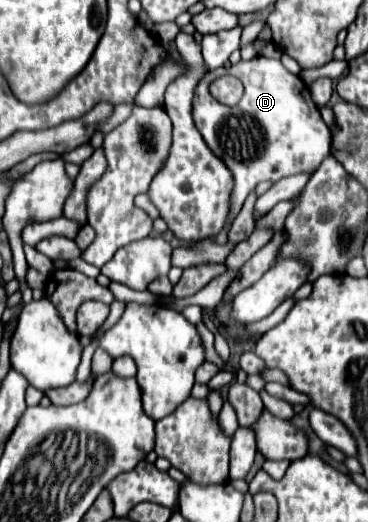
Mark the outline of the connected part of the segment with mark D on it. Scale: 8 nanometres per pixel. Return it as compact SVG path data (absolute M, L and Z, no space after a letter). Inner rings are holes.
M260 55L252 61L240 61L230 67L206 71L200 79L200 85L196 85L192 119L206 145L228 165L236 181L229 222L220 235L212 237L220 243L228 239L230 226L242 209L244 199L260 181L268 179L276 183L288 175L316 171L322 159L330 153L330 129L314 105L308 87L298 75L286 71L280 59L268 59ZM224 73L234 75L244 83L244 95L234 107L218 103L208 91L208 85Z

